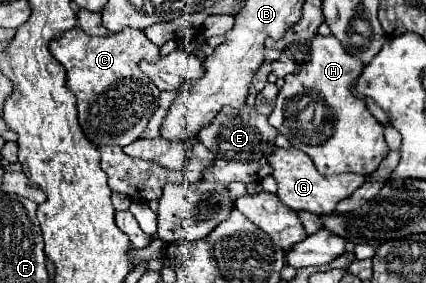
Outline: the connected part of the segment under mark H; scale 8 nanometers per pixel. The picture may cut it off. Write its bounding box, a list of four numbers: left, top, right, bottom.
[268,34,390,176]

